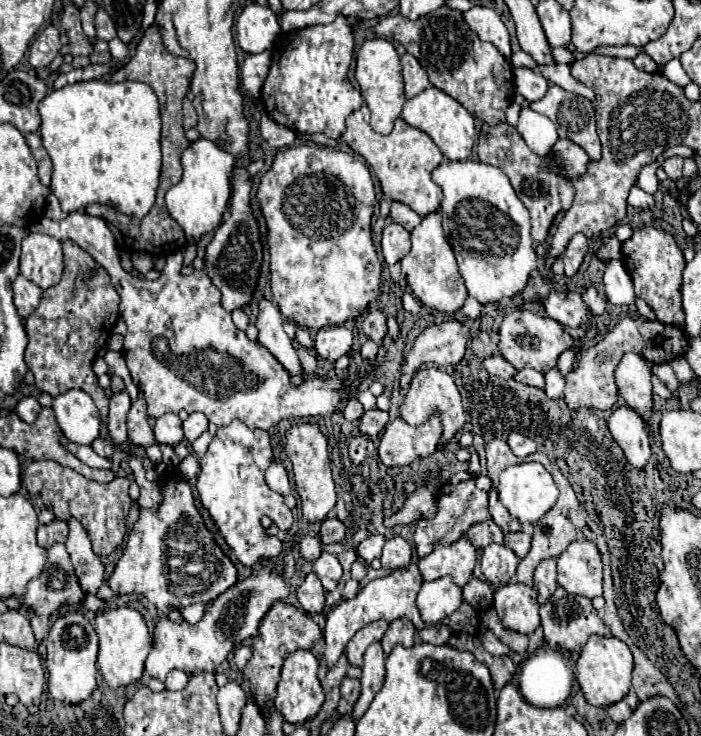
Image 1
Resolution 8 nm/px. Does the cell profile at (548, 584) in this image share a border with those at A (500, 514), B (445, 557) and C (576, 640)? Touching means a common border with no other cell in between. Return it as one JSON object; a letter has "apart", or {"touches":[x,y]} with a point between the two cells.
{"A":"apart","B":"apart","C":{"touches":[550,596]}}

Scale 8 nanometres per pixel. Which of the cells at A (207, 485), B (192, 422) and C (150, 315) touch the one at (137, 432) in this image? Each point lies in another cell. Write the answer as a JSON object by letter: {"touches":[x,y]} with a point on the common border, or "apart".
{"A":"apart","B":"apart","C":{"touches":[145,402]}}

